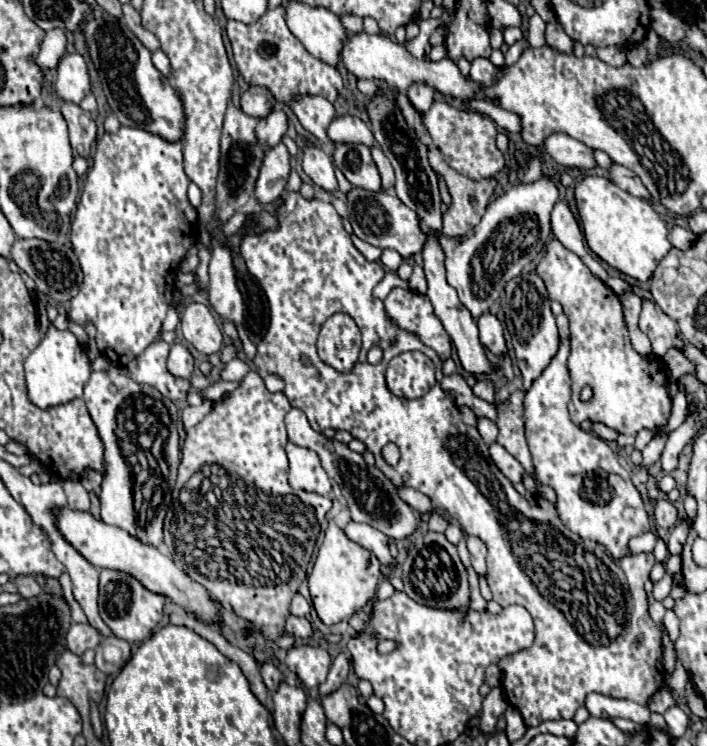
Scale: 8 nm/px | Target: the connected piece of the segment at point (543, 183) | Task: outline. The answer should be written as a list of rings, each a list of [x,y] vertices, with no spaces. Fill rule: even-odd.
[[[542,176],[530,184],[516,184],[492,200],[472,234],[462,236],[460,240],[440,234],[440,244],[446,254],[446,280],[456,288],[460,302],[470,310],[474,320],[488,314],[504,284],[546,250],[552,236],[550,212],[558,198],[556,180],[552,176]],[[480,252],[484,252],[484,258],[480,258]]]

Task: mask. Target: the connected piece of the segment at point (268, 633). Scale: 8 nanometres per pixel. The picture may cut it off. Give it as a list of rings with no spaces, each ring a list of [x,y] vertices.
[[[254,370],[248,372],[236,390],[220,402],[214,402],[204,420],[188,430],[178,480],[172,490],[172,506],[164,518],[164,544],[170,558],[192,580],[202,584],[214,600],[260,626],[262,634],[270,640],[276,640],[284,632],[290,600],[306,578],[306,568],[320,532],[318,520],[332,508],[328,498],[304,490],[296,492],[288,484],[284,416],[290,408],[282,392],[268,392],[262,376]]]

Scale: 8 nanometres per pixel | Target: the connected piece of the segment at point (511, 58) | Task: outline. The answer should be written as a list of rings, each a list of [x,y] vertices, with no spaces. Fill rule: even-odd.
[[[522,38],[520,42],[516,42],[514,46],[510,46],[510,50],[508,50],[508,56],[506,56],[506,66],[512,66],[518,58],[520,58],[520,52],[524,50],[524,48],[528,48],[528,42],[526,42],[526,38]]]

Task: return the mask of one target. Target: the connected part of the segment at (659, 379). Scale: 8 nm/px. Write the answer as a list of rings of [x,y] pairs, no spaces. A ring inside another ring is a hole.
[[[558,240],[548,244],[536,274],[546,282],[550,298],[562,304],[564,314],[570,320],[572,350],[568,356],[568,370],[572,378],[572,400],[568,410],[572,422],[580,424],[588,418],[592,422],[602,422],[620,434],[638,434],[642,428],[662,432],[672,408],[672,400],[666,392],[668,372],[664,362],[658,362],[654,356],[642,358],[632,350],[628,328],[622,320],[620,298]],[[584,386],[590,386],[594,392],[588,402],[580,400],[580,388]]]

